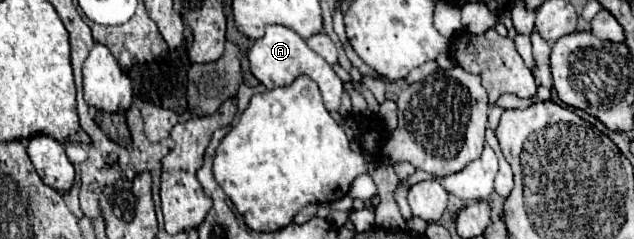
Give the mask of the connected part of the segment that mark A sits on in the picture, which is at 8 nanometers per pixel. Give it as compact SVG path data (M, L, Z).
M268 25L266 27L266 35L262 39L254 41L254 45L252 45L250 53L248 53L248 59L250 59L252 75L266 89L286 87L298 75L306 75L306 77L310 77L312 81L318 83L326 109L328 111L338 111L340 97L342 97L342 81L340 81L340 77L332 71L332 67L320 55L316 55L312 49L308 49L304 39L298 33L294 33L292 29L288 29L284 25Z

